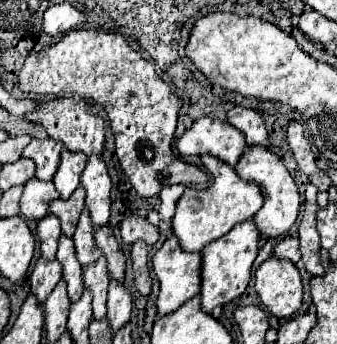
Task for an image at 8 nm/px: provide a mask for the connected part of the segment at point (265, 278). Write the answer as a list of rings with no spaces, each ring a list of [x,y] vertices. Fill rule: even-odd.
[[[269,258],[255,272],[255,290],[265,308],[277,318],[291,318],[301,308],[303,284],[289,260]]]

